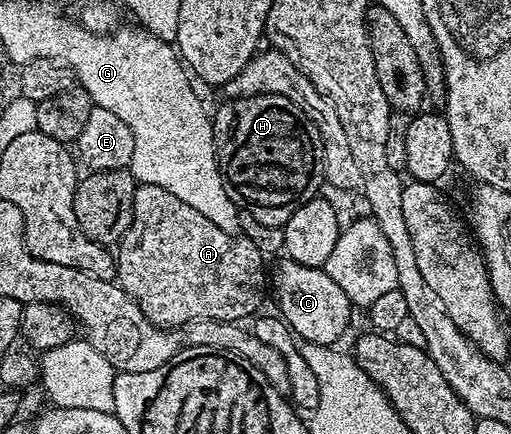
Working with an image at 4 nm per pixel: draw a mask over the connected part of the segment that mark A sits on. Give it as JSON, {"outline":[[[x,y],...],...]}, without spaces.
{"outline":[[[140,184],[134,194],[132,221],[114,252],[115,279],[124,293],[140,307],[142,314],[160,328],[177,328],[195,320],[244,322],[261,311],[264,288],[266,292],[266,257],[252,240],[236,239],[240,238],[214,226],[214,222],[198,214],[194,206],[186,206],[182,198],[174,198],[170,190],[162,190],[162,186],[153,184]]]}

